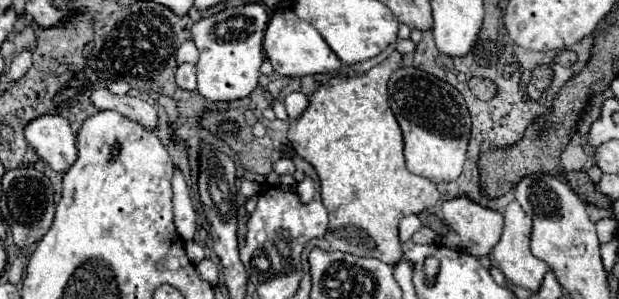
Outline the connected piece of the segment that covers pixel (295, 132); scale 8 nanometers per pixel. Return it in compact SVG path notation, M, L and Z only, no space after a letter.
M393 52L379 66L361 76L331 78L311 96L309 106L301 118L289 126L287 138L291 146L301 158L311 162L319 174L323 204L329 212L329 232L325 238L313 240L311 248L323 248L323 252L341 250L353 256L371 256L383 260L389 266L395 266L401 260L401 240L397 234L401 216L429 210L441 196L431 180L415 176L405 168L403 132L389 108L387 98L387 80L401 66L401 54Z

